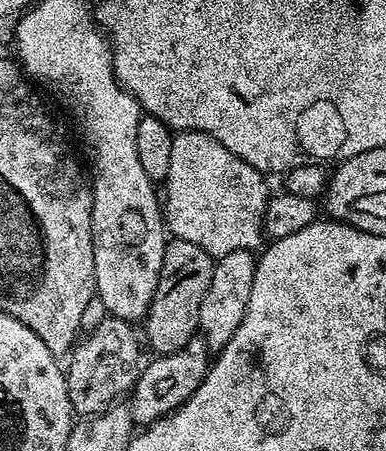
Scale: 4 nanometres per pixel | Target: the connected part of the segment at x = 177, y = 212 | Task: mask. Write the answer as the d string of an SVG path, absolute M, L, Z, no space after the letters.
M197 131L175 132L170 173L162 187L167 230L213 257L235 251L255 252L266 239L264 211L270 198L267 181L265 172L246 165L242 157L234 157L214 137Z

